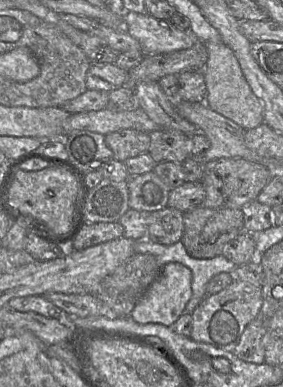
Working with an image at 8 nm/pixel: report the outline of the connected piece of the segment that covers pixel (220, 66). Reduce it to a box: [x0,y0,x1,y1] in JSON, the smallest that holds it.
[203,41,264,130]

